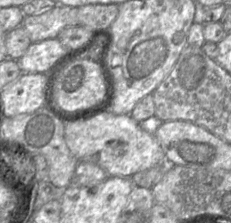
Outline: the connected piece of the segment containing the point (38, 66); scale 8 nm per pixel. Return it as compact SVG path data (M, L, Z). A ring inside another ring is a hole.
M57 38L31 43L18 65L22 73L45 73L66 50Z

